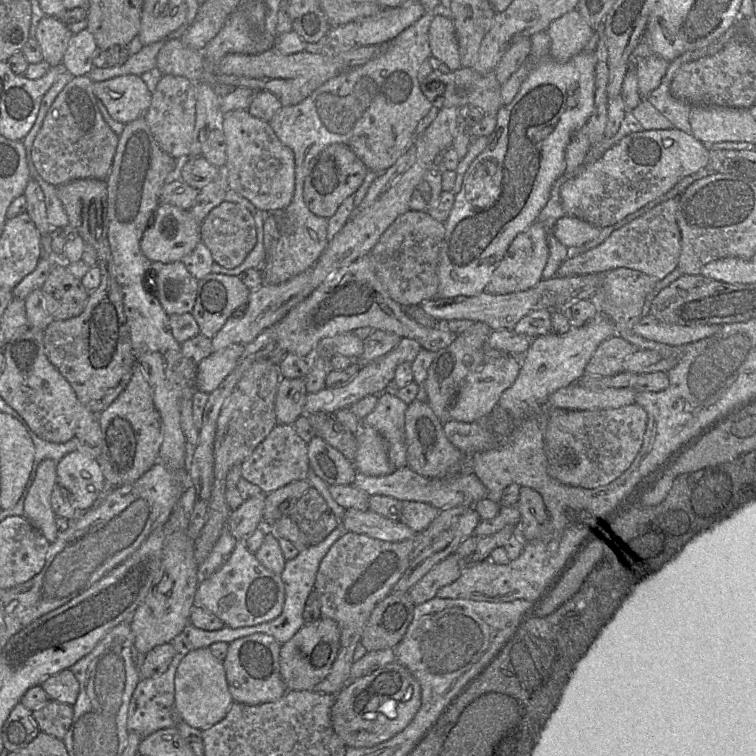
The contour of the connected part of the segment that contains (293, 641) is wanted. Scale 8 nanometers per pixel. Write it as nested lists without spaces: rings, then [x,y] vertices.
[[[325,617],[305,623],[285,644],[281,645],[280,673],[288,691],[311,691],[329,674],[340,648],[340,630],[337,623]]]

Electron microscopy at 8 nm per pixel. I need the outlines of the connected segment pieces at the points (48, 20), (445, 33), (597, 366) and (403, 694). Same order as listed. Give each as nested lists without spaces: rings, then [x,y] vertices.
[[[44,15],[35,32],[43,60],[50,66],[61,65],[71,36],[69,27],[59,18]]]
[[[434,17],[429,28],[429,43],[432,57],[443,62],[451,71],[462,67],[452,18]]]
[[[620,335],[604,340],[595,350],[586,366],[588,375],[612,376],[623,371],[624,360],[638,350]]]
[[[394,662],[356,680],[350,680],[335,697],[331,721],[334,731],[347,747],[372,747],[405,729],[420,705],[420,684],[406,667]]]

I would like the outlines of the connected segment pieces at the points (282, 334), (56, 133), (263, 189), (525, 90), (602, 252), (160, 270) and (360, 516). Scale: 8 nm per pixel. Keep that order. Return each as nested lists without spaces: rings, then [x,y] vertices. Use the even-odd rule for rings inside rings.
[[[365,255],[333,273],[275,326],[277,347],[287,354],[305,359],[311,359],[315,355],[315,348],[323,338],[353,333],[363,327],[390,332],[401,339],[415,340],[422,349],[433,353],[445,349],[457,337],[456,334],[445,329],[444,323],[438,323],[438,327],[435,328],[427,328],[409,317],[405,308],[392,300],[382,286],[370,255]]]
[[[74,76],[49,108],[31,149],[31,158],[39,176],[53,186],[77,179],[106,180],[116,152],[119,136],[104,121],[93,92],[93,81],[87,76]]]
[[[248,110],[225,114],[219,127],[226,139],[227,161],[224,170],[229,189],[248,199],[264,213],[280,213],[286,209],[295,190],[293,151],[278,139],[269,122],[252,116]]]
[[[546,31],[534,34],[531,42],[531,58],[535,65],[513,101],[499,109],[490,142],[466,172],[462,188],[455,196],[454,205],[444,222],[445,235],[439,252],[436,299],[474,297],[485,292],[514,239],[537,222],[549,200],[553,184],[565,172],[565,151],[572,135],[586,125],[594,112],[595,52],[582,51],[569,61],[558,63],[550,57],[551,41]]]
[[[680,196],[659,204],[643,216],[613,232],[599,246],[569,257],[558,268],[555,277],[606,273],[618,267],[628,267],[644,272],[658,280],[663,279],[678,268],[682,251],[682,237],[678,224],[679,209]]]
[[[152,262],[144,284],[156,296],[168,316],[192,312],[198,280],[188,272],[183,262]]]
[[[349,509],[339,520],[348,532],[383,542],[402,542],[416,535],[408,526],[382,517],[370,510]]]

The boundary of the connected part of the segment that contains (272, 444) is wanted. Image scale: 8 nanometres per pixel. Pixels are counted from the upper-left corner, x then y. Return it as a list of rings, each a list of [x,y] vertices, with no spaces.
[[[276,424],[241,464],[241,477],[269,494],[293,481],[307,480],[309,468],[307,444],[296,434],[292,425]]]

